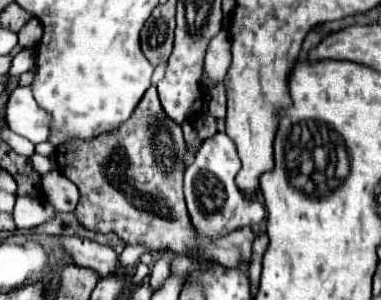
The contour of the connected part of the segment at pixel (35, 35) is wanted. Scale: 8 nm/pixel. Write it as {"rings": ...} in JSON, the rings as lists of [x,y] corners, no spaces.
{"rings":[[[33,17],[33,19],[29,19],[23,27],[21,27],[21,31],[19,31],[19,45],[21,47],[33,47],[33,45],[37,45],[39,43],[39,39],[41,39],[41,23]]]}

